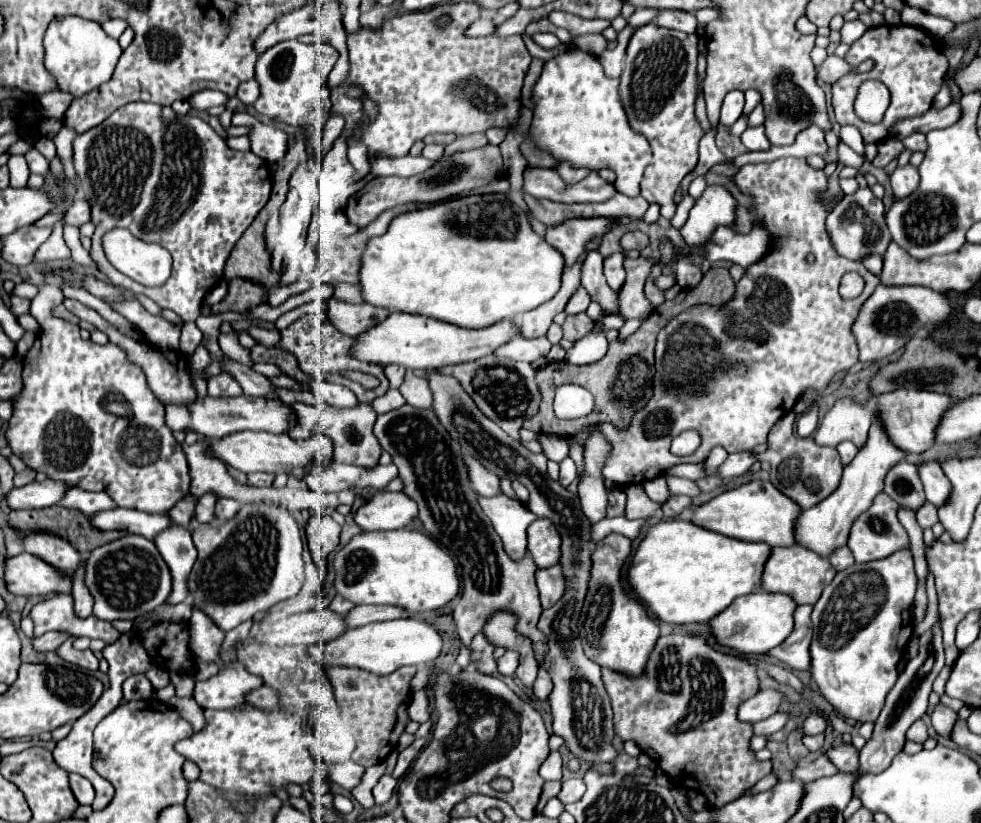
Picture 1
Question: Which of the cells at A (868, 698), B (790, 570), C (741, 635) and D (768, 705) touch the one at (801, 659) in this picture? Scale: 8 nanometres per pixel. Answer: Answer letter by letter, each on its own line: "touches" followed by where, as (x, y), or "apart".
A: touches (811, 638)
B: touches (805, 603)
C: touches (788, 634)
D: apart

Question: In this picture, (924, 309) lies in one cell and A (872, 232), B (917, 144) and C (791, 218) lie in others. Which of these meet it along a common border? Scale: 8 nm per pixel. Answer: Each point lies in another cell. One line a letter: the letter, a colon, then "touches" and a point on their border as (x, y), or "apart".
A: apart
B: apart
C: touches (855, 319)

